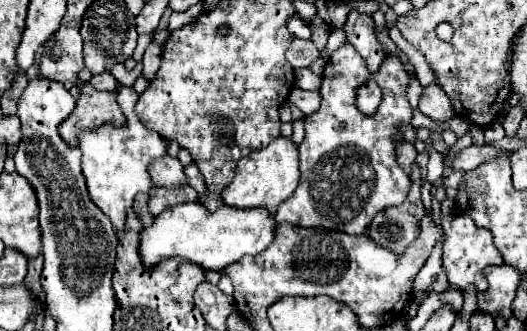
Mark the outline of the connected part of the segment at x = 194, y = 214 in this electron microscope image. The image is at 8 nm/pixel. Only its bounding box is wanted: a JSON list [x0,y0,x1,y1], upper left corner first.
[140,202,278,272]

